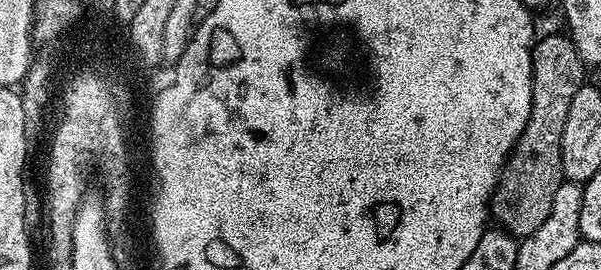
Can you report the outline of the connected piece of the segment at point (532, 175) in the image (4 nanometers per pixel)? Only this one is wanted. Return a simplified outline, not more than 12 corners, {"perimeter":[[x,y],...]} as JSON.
{"perimeter":[[566,34],[531,48],[529,121],[490,218],[532,235],[565,181],[561,137],[585,65]]}

